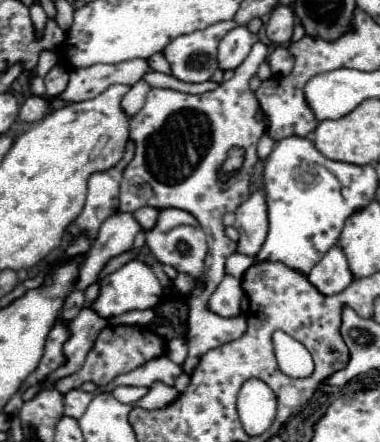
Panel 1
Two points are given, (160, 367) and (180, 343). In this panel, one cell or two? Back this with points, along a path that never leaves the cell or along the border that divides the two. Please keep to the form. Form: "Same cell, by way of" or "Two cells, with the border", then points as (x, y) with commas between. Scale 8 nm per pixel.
Two cells, with the border (167, 355), (167, 358), (170, 358), (175, 364), (182, 365)

